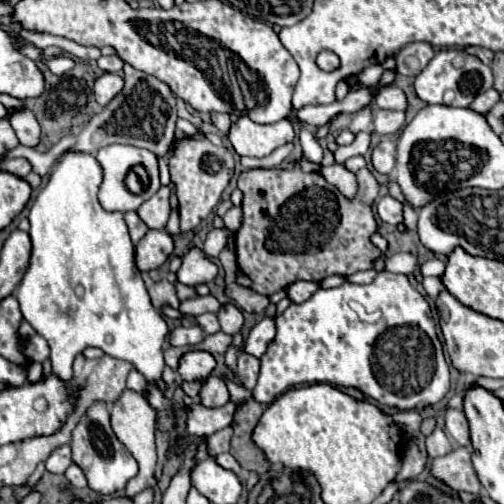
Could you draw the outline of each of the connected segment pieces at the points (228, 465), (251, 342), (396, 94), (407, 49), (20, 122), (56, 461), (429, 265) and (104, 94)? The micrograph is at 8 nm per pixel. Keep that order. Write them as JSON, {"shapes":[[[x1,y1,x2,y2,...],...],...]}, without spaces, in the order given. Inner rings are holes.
{"shapes":[[[221,453,221,455,217,455,217,457,215,457,215,461,217,461,223,469,231,469,231,471,235,471,237,475,243,475,241,465,233,459,233,455,231,455,231,453]],[[263,317,247,335,245,339,245,353,253,355,253,357,261,357,269,343,275,339,277,329,275,329,275,321,273,317]],[[389,85,389,87,383,87,377,97,375,97,375,103,379,109,399,109,399,111,405,111,407,107,407,97,403,93,403,89,395,87,395,85]],[[409,43,395,55,397,73,415,77,425,69,425,65,431,61,433,55,435,51,429,43]],[[29,107,23,109,7,109,7,119,17,133,21,145,35,147,39,143,39,123]],[[63,445,63,447,59,447,59,449,55,449,51,453,51,457,47,459,45,465,47,465,47,469,51,473,63,475,71,463,73,463,73,459,71,459,71,447,69,445]],[[429,259,427,263,421,265,421,273,427,277,427,275,435,275,435,277,441,277,445,271,445,263,439,261,439,259]],[[103,73,97,81,95,81,95,87,93,87,93,93,95,93,95,99,101,107,105,107,109,103,109,99,113,99,113,95,117,95,117,91,121,91,123,87,123,79,121,75,115,75,115,73]]]}

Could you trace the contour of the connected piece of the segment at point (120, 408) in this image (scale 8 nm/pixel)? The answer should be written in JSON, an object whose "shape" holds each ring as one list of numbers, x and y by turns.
{"shape":[[127,389,119,397,119,401,115,401,111,407,111,427,117,435,117,439,131,451,131,455,139,463,137,479,131,479,129,487,125,489,125,497,133,499,145,487,155,487,155,477,153,477,155,461,157,461,157,455,155,455,155,411,149,407,143,393,135,393,135,391]]}

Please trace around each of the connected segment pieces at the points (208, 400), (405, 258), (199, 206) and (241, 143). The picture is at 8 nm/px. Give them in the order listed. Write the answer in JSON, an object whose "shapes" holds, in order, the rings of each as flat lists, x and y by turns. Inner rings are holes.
{"shapes":[[[207,377,199,395,201,395,201,403,205,407,223,407,229,401,227,385,219,377]],[[398,253,395,255,386,259,385,270,408,275,419,267,419,262,415,256,409,253]],[[179,139,173,147,173,155,169,157,169,171,171,181,177,187,179,199,179,217,181,217,181,231,193,231,221,201,221,193,229,185,235,169,233,153,227,147,217,147,207,139]],[[239,117,229,129,229,141,237,155,267,157,277,147,293,141,295,131,289,119,281,119,271,125,253,123,249,117]]]}

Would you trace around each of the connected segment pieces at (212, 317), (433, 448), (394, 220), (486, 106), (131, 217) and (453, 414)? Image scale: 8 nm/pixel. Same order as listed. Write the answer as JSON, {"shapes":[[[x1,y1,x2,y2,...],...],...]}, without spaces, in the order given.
{"shapes":[[[203,313,203,315,199,315,199,317,197,317,197,321,199,321,201,329,205,331,205,335,213,335,213,333,221,331,219,321,217,321,217,315,215,315,215,313]],[[435,429,427,439,425,439,425,445,427,445,427,455,429,459,435,459,439,455,445,455,453,449,453,445,449,443,449,439,445,437,445,433,441,429]],[[385,195,379,203,377,203,377,213,379,217,389,223,389,225,399,225,403,221,403,207,397,199,393,199,391,195]],[[489,89,489,91,483,91,481,95,477,95,473,99,473,103,469,105,469,109,477,111,477,113,487,113,497,101,499,101,499,91,497,89]],[[129,211,125,213,125,221,127,221,127,227,129,227,129,233,131,233,131,239,133,243,137,243,149,229,145,227,145,223,139,219,139,215,135,211]],[[449,409,449,411,445,413,445,425,447,425,449,435,451,435,459,445,465,445,465,447,469,445,469,423,467,423,463,411]]]}

